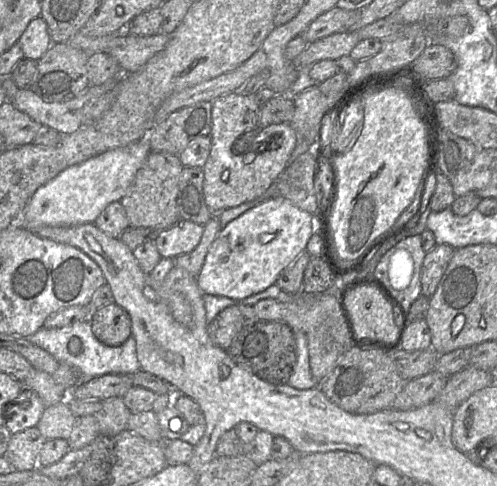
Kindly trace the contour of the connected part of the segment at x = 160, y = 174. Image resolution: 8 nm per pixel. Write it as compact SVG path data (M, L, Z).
M153 151L148 154L126 194L119 201L125 210L129 227L146 228L159 232L169 228L179 220L176 196L183 167L178 155Z

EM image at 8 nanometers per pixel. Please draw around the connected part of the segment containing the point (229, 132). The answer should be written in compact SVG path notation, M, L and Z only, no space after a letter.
M231 92L211 104L211 148L202 167L203 195L209 210L220 213L261 197L289 164L299 137L290 123L261 127L260 104L250 95Z

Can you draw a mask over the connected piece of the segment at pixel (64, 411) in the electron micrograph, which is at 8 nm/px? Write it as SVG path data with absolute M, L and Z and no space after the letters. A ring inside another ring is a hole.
M67 400L45 407L36 425L41 436L47 440L65 439L70 436L75 416L70 411Z

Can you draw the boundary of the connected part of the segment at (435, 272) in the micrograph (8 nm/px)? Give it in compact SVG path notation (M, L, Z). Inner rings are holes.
M437 245L426 252L421 269L421 294L432 297L455 249L449 245Z

